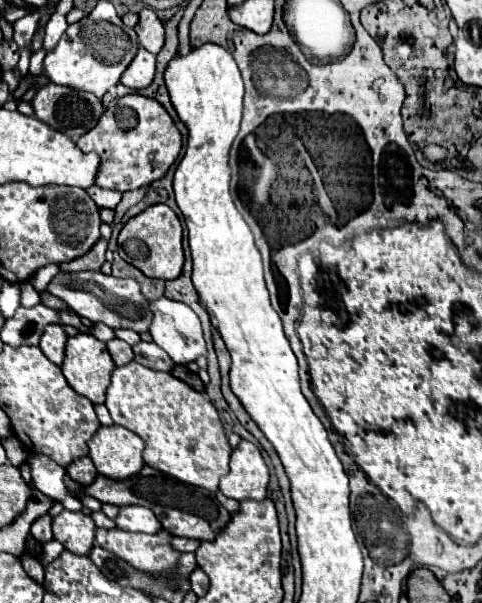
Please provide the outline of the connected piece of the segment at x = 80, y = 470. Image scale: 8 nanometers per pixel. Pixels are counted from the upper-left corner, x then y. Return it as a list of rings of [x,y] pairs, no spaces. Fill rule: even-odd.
[[[83,456],[83,458],[79,458],[79,460],[69,464],[67,474],[75,482],[79,482],[83,486],[89,486],[89,482],[93,482],[93,478],[97,478],[97,468],[93,466],[93,460],[89,456]]]

